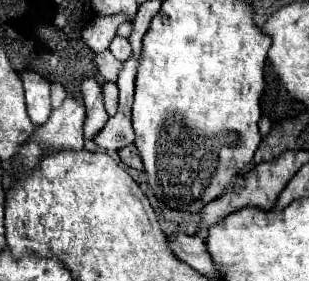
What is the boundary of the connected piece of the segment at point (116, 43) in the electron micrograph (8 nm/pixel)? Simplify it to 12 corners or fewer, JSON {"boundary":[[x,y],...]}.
{"boundary":[[123,37],[111,41],[115,59],[125,61],[131,55],[131,45]]}

